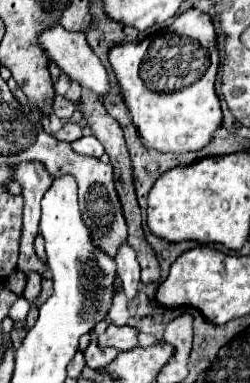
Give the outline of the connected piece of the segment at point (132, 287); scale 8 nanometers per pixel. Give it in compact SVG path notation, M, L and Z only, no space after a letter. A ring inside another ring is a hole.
M129 245L121 247L115 263L117 263L117 275L123 285L123 293L127 295L129 301L133 301L139 289L139 263L135 259L135 251Z

